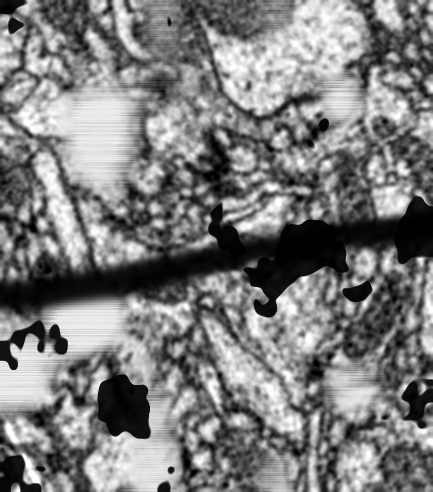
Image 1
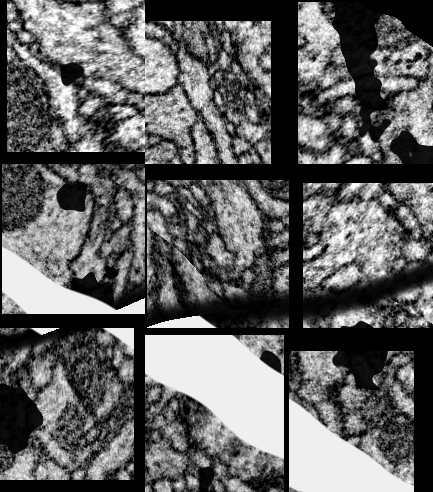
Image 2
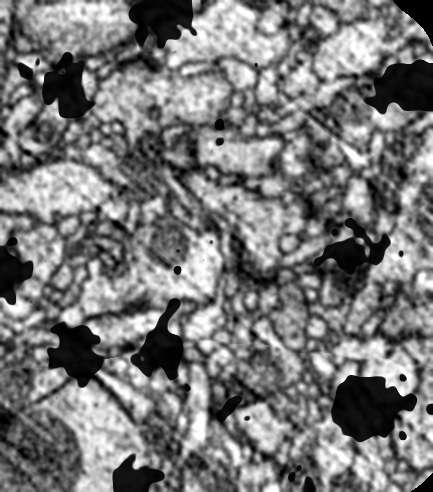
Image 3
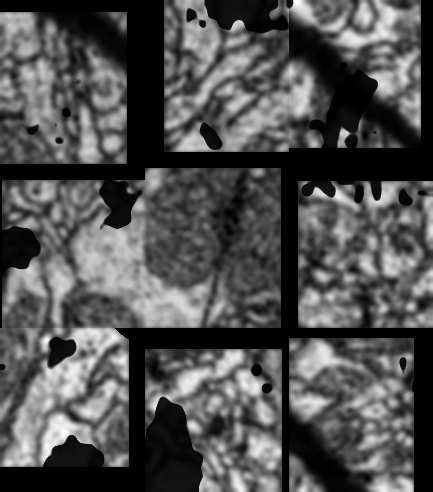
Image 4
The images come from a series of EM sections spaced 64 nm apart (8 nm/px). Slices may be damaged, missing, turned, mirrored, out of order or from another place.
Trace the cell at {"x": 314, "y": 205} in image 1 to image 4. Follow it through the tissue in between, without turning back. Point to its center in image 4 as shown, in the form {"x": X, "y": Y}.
{"x": 376, "y": 411}

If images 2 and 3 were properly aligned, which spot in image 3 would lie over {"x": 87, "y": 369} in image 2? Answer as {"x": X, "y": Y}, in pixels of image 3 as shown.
{"x": 250, "y": 385}

